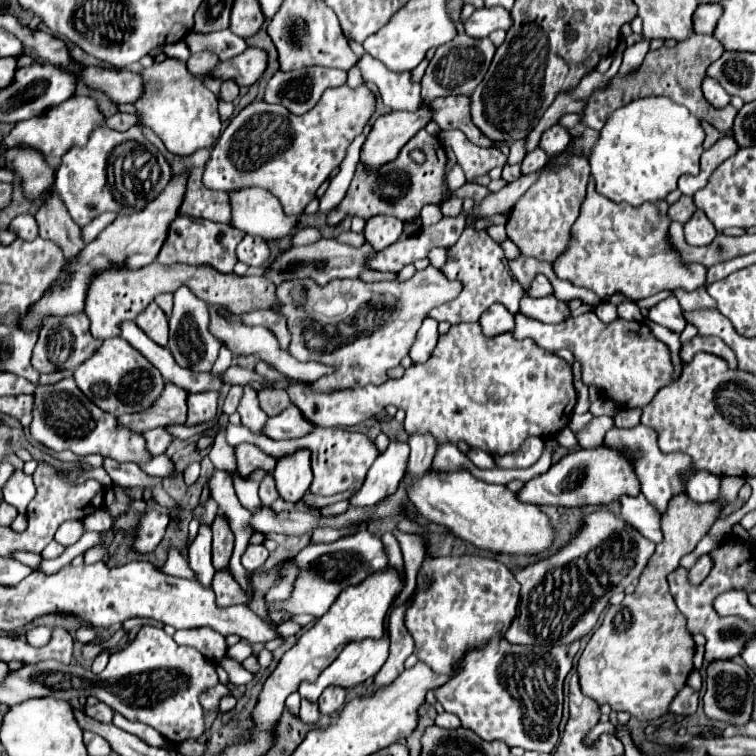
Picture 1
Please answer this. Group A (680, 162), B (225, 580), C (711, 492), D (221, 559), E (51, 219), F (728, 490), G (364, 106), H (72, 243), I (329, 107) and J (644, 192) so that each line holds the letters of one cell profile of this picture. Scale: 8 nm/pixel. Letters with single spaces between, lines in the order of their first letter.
A J
B
C
D
E H
F
G I

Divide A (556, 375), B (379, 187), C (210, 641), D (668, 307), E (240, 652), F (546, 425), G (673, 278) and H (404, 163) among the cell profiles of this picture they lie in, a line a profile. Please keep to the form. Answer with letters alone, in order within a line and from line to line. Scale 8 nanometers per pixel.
A F
B H
C
D
E
G

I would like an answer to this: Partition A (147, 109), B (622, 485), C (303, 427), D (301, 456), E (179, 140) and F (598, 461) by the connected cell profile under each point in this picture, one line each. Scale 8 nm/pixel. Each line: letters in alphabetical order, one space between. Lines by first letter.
A E
B F
C
D

